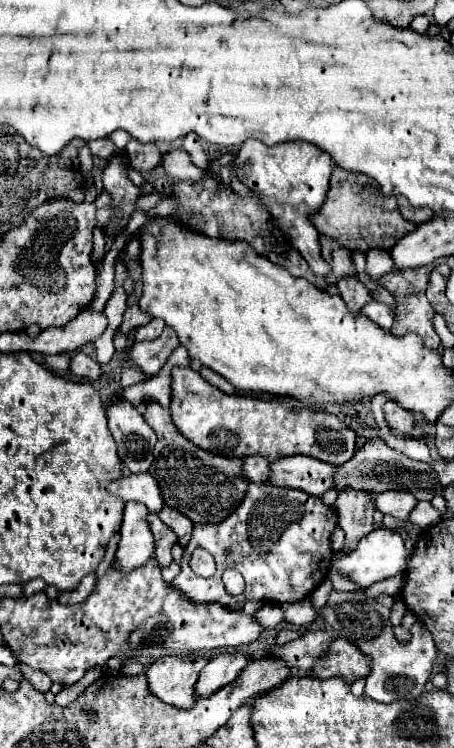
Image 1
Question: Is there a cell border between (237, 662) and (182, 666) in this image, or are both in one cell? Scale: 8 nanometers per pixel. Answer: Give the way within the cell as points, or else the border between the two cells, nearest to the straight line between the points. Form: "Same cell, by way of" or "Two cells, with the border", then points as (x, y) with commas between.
Two cells, with the border (197, 697), (196, 686), (198, 685), (199, 675), (203, 667), (210, 661), (210, 657)

